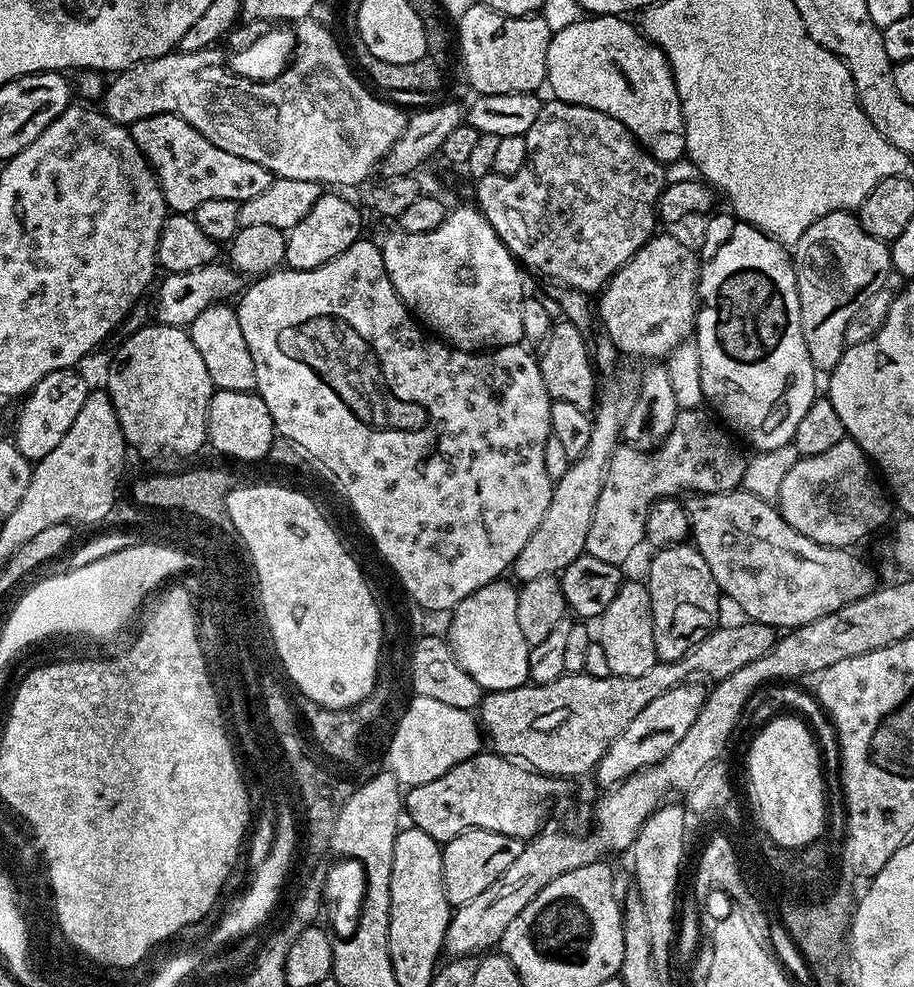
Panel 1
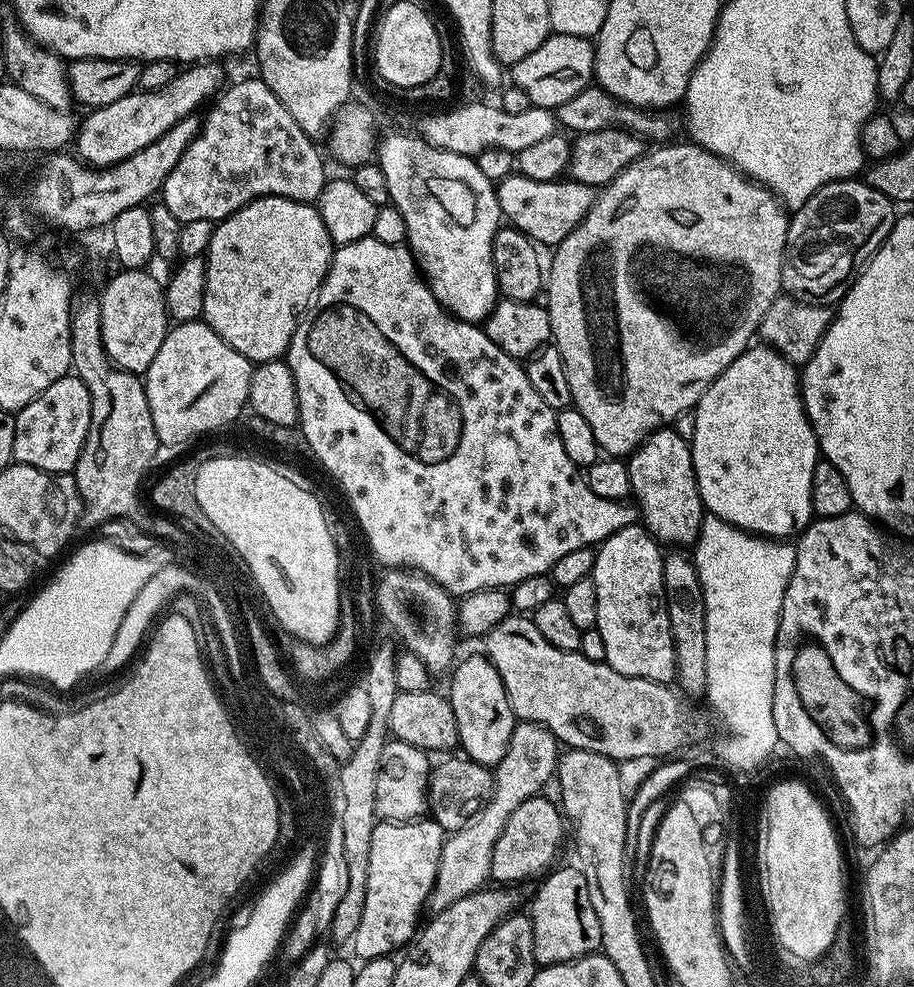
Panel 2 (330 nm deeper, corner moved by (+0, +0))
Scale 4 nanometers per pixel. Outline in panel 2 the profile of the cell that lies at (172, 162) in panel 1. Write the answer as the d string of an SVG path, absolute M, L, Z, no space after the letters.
M240 80L233 88L227 88L215 97L214 103L207 109L208 117L203 117L200 130L190 142L186 154L182 154L178 166L174 166L166 178L162 202L170 214L174 214L181 224L203 220L219 222L260 196L285 196L305 202L319 200L326 175L324 160L312 145L315 144L313 137L307 136L302 126L290 118L290 110L274 98L270 86L266 86L263 80Z

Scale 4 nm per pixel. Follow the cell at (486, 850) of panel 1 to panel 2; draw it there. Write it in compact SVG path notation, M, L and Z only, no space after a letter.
M541 794L522 802L522 806L510 814L502 834L498 834L498 842L494 842L494 858L490 858L491 879L497 880L497 885L516 886L512 884L520 884L531 876L539 877L557 863L556 855L560 852L564 832L566 836L566 820L557 801L547 800L546 797Z

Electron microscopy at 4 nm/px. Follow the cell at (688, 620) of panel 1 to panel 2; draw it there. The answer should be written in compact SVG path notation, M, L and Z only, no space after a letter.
M675 427L657 428L627 457L626 463L638 516L648 533L668 546L695 545L706 509L696 485L691 443L678 435Z

